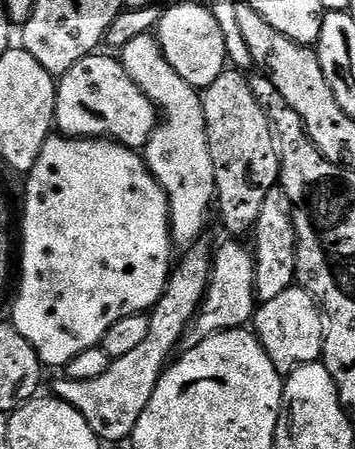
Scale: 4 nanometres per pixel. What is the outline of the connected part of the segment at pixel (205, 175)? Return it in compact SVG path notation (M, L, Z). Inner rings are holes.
M154 34L133 37L129 45L121 48L121 62L125 73L129 73L141 93L145 93L145 97L155 104L161 116L145 148L147 168L169 200L172 244L176 248L188 249L204 238L203 226L216 202L213 157L209 157L203 96L188 85L185 77L177 77L177 69L165 61L165 53Z

